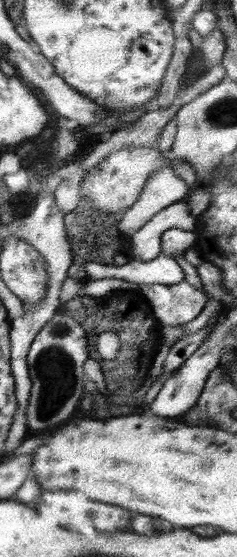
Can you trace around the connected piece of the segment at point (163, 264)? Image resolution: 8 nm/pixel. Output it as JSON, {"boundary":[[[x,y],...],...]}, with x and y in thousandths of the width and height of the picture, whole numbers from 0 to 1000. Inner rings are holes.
{"boundary":[[[684,454],[629,469],[570,469],[570,465],[511,478],[443,478],[367,469],[350,483],[376,490],[397,506],[414,501],[523,501],[536,504],[637,510],[679,508],[722,512],[781,503],[772,481],[722,461]]]}

